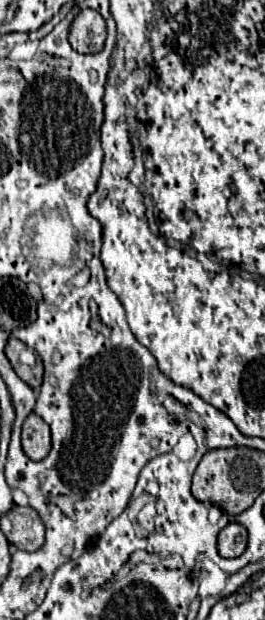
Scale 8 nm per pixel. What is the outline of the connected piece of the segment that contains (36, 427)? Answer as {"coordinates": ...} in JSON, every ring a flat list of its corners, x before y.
{"coordinates":[[29,414,23,422,23,452,31,460,43,460,51,450,51,432,49,426,37,414]]}

